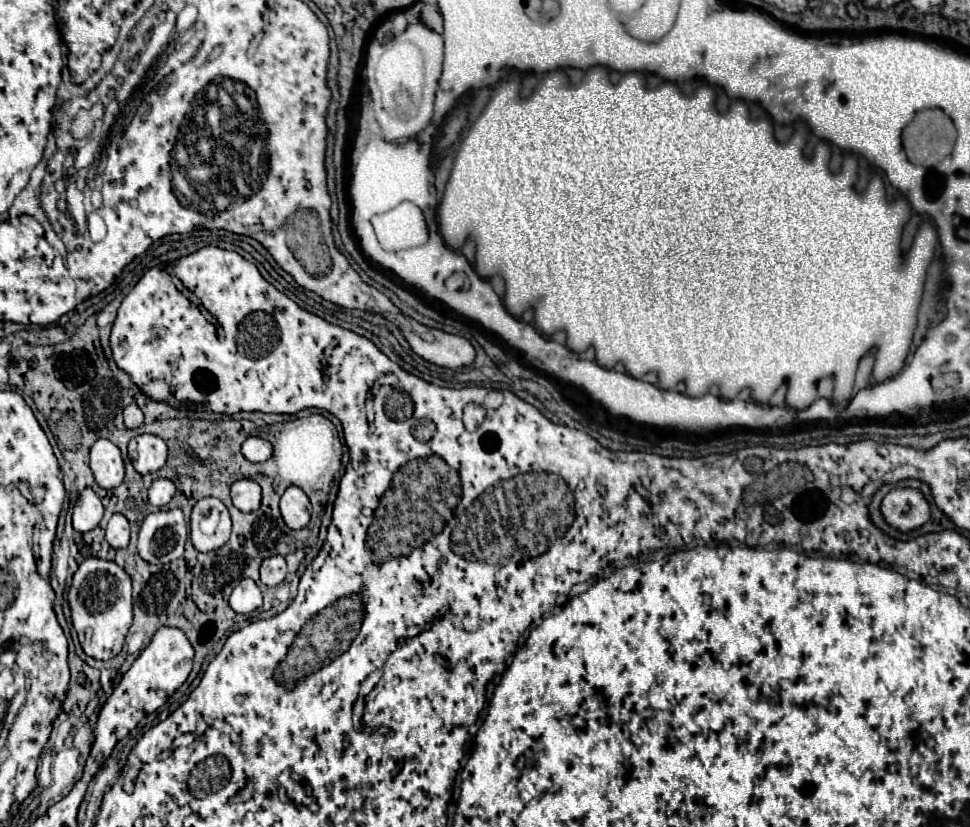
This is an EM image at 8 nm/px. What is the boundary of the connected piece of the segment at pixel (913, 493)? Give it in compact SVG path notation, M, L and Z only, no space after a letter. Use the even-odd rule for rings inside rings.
M898 487L882 499L884 519L900 531L912 531L930 519L930 503L920 489Z

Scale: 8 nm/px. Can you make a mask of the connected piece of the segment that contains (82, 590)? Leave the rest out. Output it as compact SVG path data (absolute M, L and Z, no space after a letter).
M88 557L84 559L68 591L68 603L72 613L72 625L78 633L80 645L88 657L112 659L122 651L124 637L133 622L132 579L114 561Z

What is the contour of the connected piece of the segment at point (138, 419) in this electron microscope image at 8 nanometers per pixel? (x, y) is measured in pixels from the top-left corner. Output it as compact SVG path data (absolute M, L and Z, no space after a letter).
M128 405L128 407L124 409L124 425L126 425L128 429L140 427L142 421L144 421L144 415L142 415L142 411L138 409L138 405Z

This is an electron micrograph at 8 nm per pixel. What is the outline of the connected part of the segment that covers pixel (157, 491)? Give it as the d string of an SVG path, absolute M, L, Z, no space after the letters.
M156 479L148 489L148 499L154 507L164 507L174 497L176 485L170 479Z

